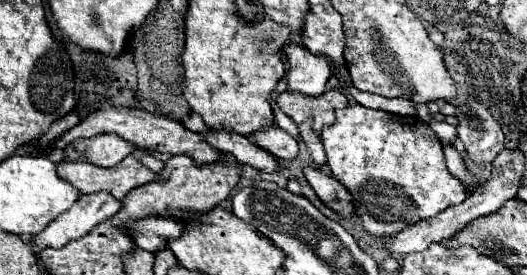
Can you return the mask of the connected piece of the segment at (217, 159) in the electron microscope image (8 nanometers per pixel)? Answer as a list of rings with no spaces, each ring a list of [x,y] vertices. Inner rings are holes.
[[[107,107],[101,109],[95,115],[89,115],[87,119],[83,119],[79,125],[75,125],[69,133],[65,133],[63,137],[59,137],[59,141],[55,141],[53,147],[65,149],[67,143],[71,143],[73,139],[79,137],[97,137],[103,133],[113,133],[119,135],[121,139],[125,139],[127,143],[135,145],[137,149],[145,149],[149,153],[167,153],[167,155],[189,155],[195,165],[213,165],[213,163],[221,163],[225,159],[225,155],[211,147],[205,137],[201,133],[189,131],[183,123],[179,123],[177,119],[169,117],[169,115],[151,115],[147,111],[139,111],[139,109],[127,109],[127,107]]]

